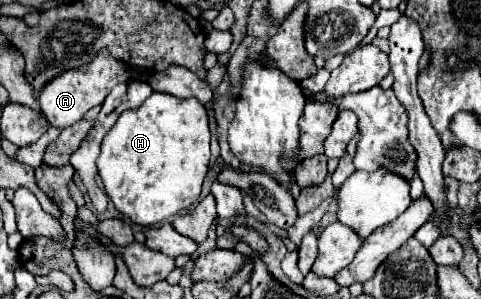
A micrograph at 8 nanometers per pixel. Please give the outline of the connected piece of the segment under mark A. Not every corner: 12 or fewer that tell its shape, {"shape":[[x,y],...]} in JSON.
{"shape":[[107,51],[43,87],[39,107],[65,129],[101,105],[129,67]]}

